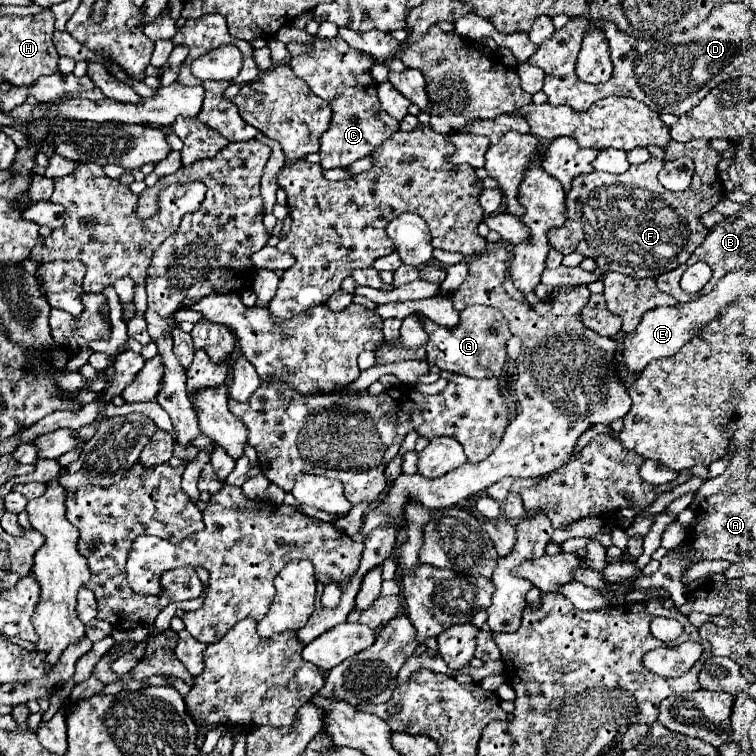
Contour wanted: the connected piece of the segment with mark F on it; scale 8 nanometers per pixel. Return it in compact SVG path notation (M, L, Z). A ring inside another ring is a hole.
M671 140L663 152L663 160L651 156L647 162L631 166L625 174L595 170L577 176L565 196L567 220L561 228L549 232L549 244L561 254L581 252L583 256L593 258L603 272L613 270L631 278L657 278L663 272L685 264L709 234L699 222L699 216L713 210L725 194L717 176L719 154L709 148L709 140L689 140L685 144ZM681 156L689 156L695 162L693 182L683 192L665 190L659 184L657 174L665 162Z

